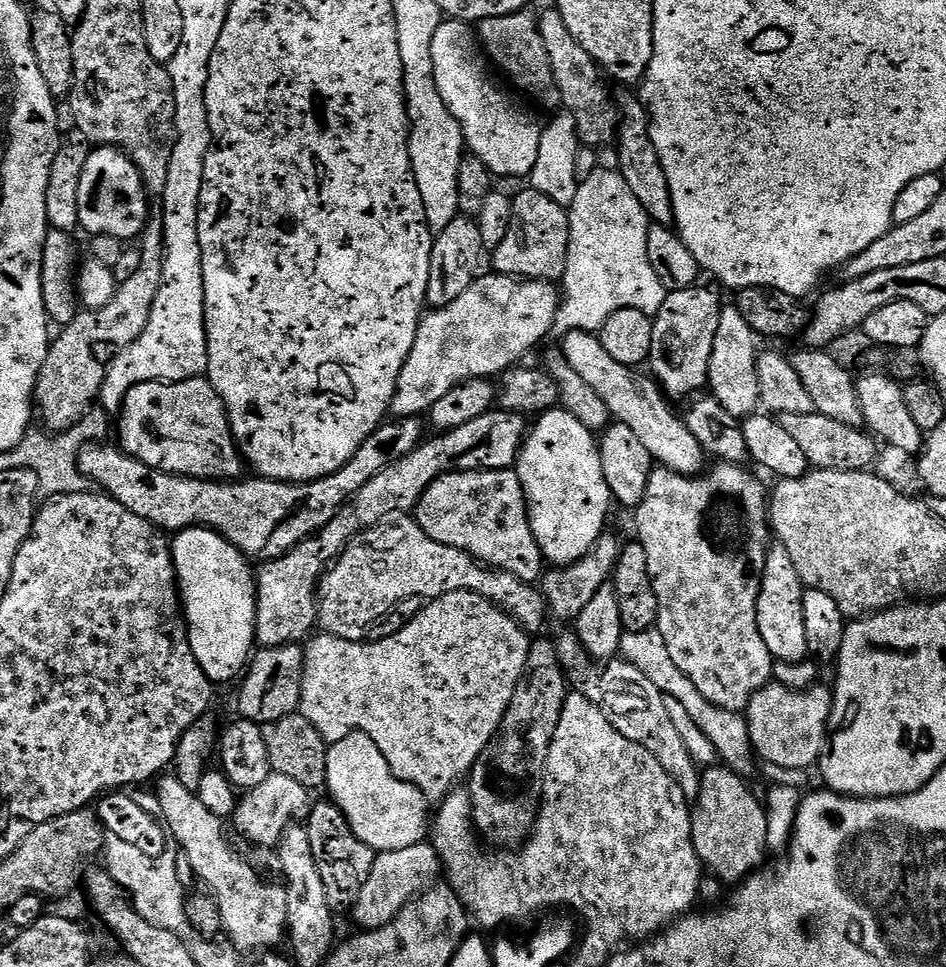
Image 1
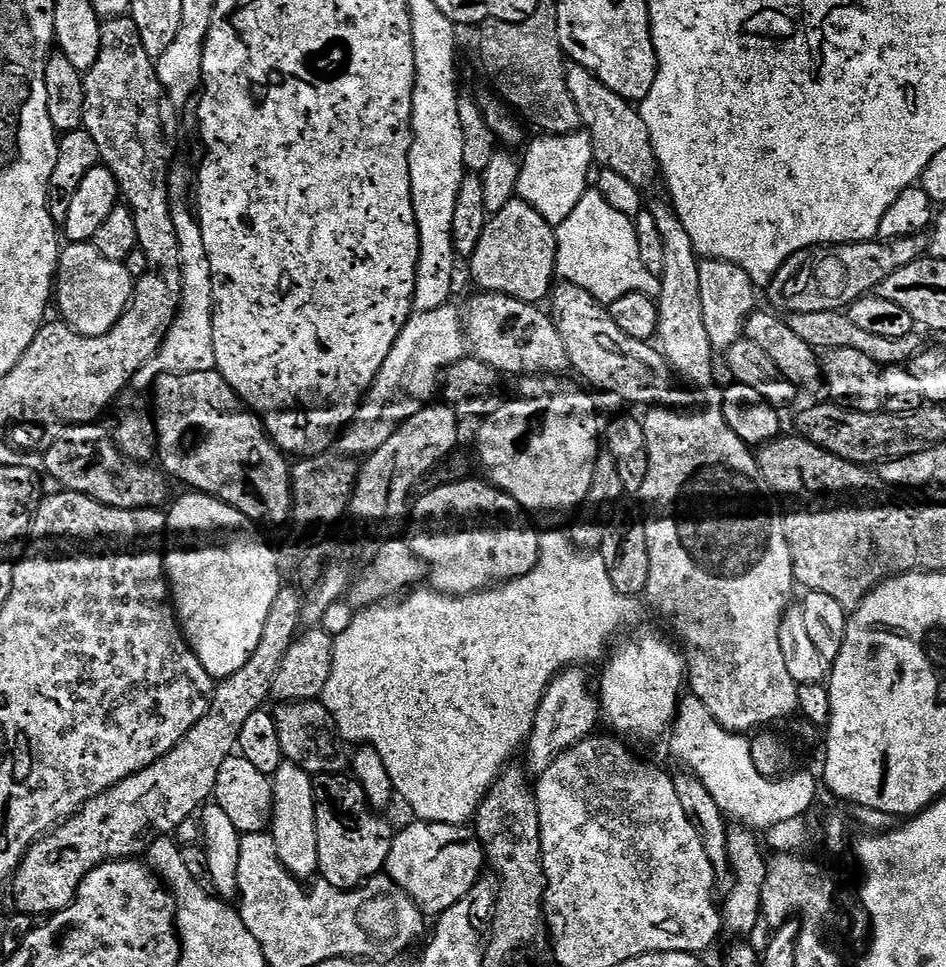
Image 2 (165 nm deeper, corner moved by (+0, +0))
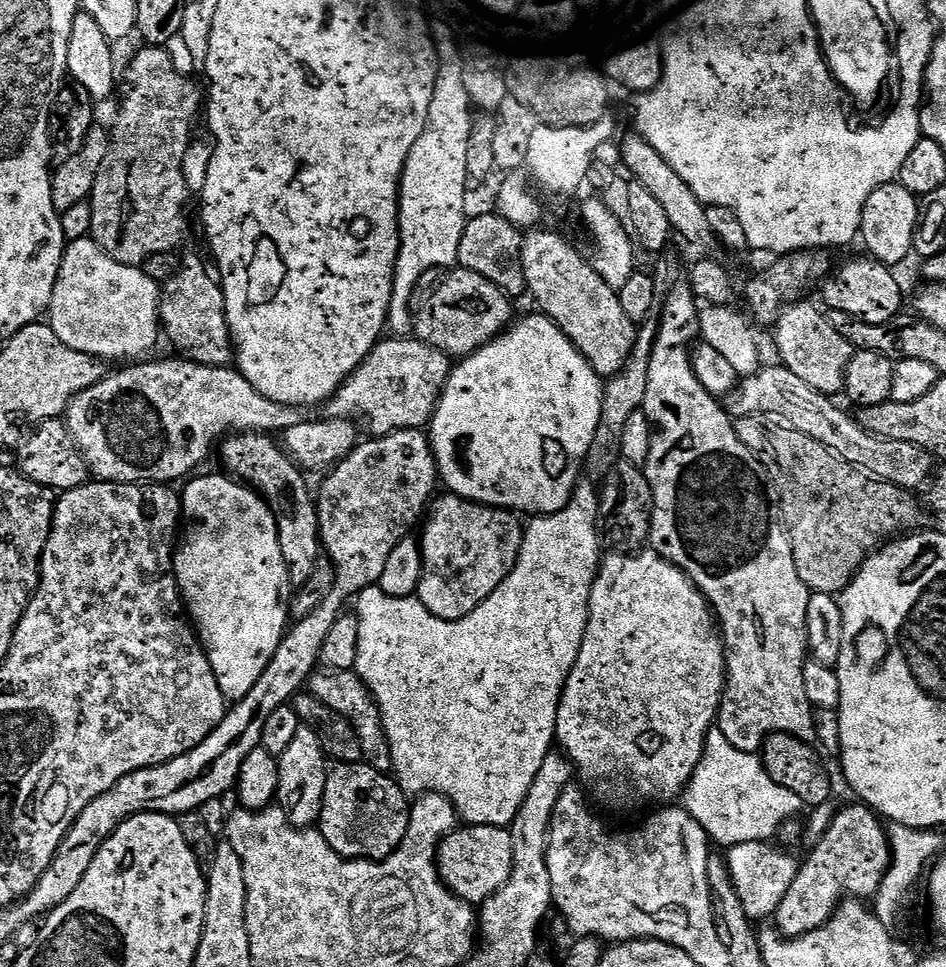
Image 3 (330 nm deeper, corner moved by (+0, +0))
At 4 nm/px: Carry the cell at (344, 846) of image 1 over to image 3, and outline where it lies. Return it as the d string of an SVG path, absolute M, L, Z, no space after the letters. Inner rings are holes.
M344 762L336 773L328 776L324 787L324 801L318 821L318 830L326 840L330 849L336 851L345 860L379 861L393 853L404 841L410 823L410 808L403 804L402 793L395 783L384 785L385 773L372 768L368 762Z

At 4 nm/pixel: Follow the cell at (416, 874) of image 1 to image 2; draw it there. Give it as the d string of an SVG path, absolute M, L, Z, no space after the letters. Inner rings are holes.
M426 820L411 822L404 829L397 831L392 837L392 849L386 865L386 875L395 882L409 897L423 909L425 913L439 914L450 910L454 902L467 900L473 894L472 887L480 876L480 871L486 868L484 847L476 839L476 833L471 827L458 824L430 824Z

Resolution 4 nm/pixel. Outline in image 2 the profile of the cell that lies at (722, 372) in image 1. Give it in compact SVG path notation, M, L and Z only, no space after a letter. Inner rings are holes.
M701 259L698 266L698 294L702 298L702 322L706 322L706 334L710 334L712 351L727 354L734 342L745 339L744 327L752 313L757 311L756 284L753 273L735 259Z

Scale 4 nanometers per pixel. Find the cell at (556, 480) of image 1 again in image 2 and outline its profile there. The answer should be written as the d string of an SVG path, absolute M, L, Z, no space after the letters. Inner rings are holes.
M524 378L519 381L520 396L516 396L513 400L505 399L500 407L483 421L484 424L476 432L476 456L480 459L480 464L484 467L483 475L487 477L491 483L495 484L504 492L509 492L512 497L519 502L520 507L525 513L532 512L568 512L571 508L582 505L588 499L588 491L590 490L590 482L594 478L594 462L602 451L602 420L596 417L596 404L592 401L593 393L585 390L575 379L564 380L568 378L560 378L553 382L548 378Z

